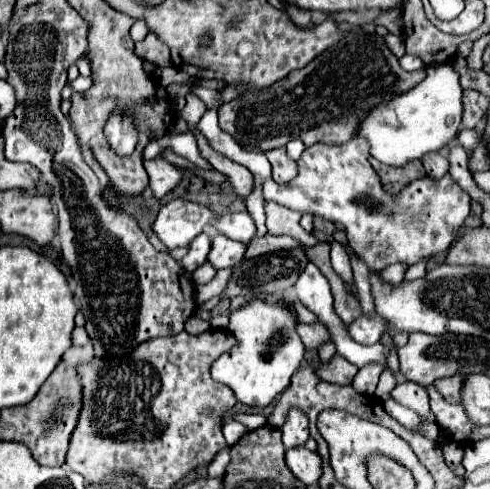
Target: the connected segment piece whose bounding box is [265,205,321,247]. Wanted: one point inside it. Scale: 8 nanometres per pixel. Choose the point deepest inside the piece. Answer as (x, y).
(280, 221)

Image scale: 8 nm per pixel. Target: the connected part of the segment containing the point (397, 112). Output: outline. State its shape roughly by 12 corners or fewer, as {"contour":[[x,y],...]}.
{"contour":[[451,63],[373,109],[359,135],[391,167],[455,139],[463,89]]}

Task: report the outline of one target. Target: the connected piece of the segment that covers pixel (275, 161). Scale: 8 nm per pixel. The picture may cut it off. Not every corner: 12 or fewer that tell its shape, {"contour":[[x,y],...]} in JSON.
{"contour":[[285,147],[267,153],[273,165],[273,181],[287,183],[295,177],[295,161]]}

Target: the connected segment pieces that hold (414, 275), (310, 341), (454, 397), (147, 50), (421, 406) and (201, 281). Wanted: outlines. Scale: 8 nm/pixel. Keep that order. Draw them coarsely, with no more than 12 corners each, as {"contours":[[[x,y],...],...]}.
{"contours":[[[427,260],[413,265],[405,273],[405,281],[423,279],[426,276]],[[297,325],[297,335],[307,349],[317,351],[329,341],[327,329],[321,325]],[[467,375],[435,381],[447,401],[459,403]],[[155,33],[135,53],[157,67],[171,65],[169,47]],[[404,380],[391,398],[435,421],[426,387]],[[201,265],[193,273],[197,285],[205,285],[215,277],[211,265]]]}

